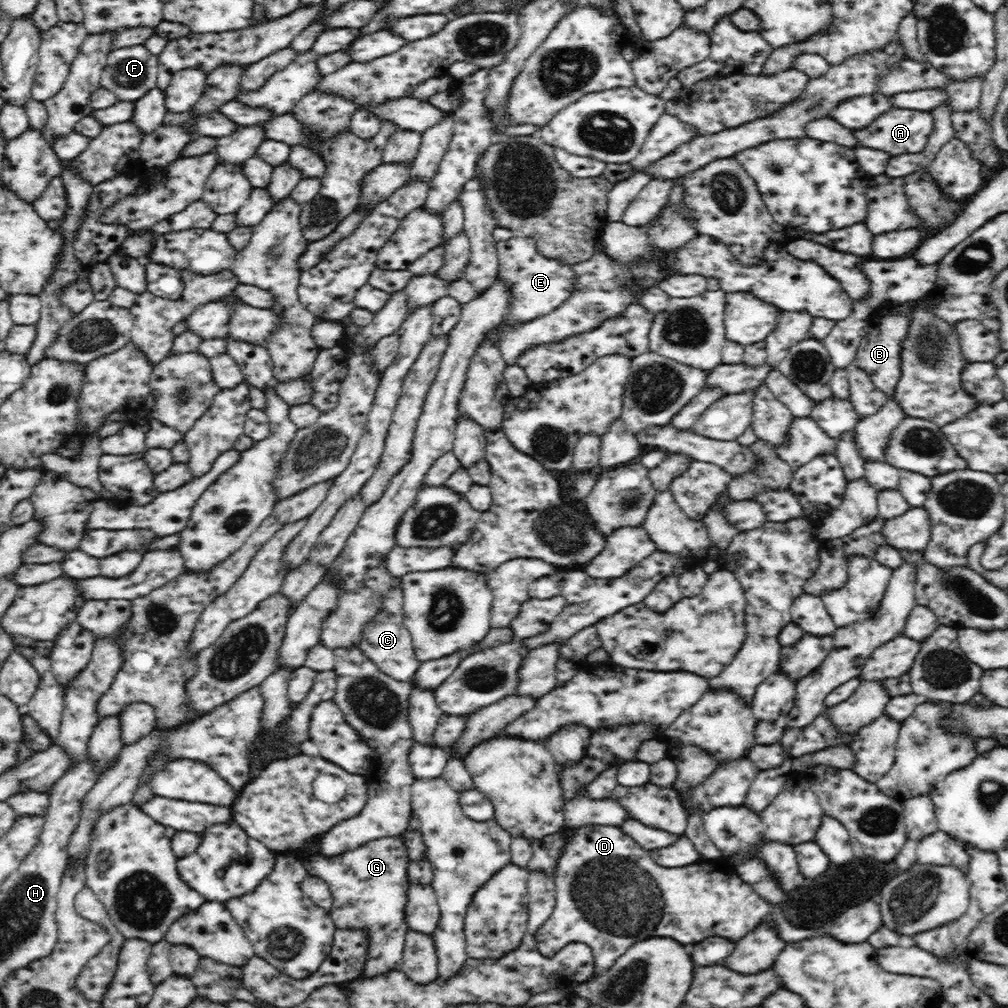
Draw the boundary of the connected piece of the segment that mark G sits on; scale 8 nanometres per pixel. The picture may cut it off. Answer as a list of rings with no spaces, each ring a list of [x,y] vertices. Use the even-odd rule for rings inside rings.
[[[384,837],[363,843],[360,848],[342,852],[334,857],[310,854],[305,868],[312,876],[329,884],[332,906],[329,916],[340,930],[366,928],[370,944],[368,958],[361,978],[374,978],[394,971],[402,962],[405,936],[409,931],[404,908],[407,902],[409,862],[408,847],[402,837]]]

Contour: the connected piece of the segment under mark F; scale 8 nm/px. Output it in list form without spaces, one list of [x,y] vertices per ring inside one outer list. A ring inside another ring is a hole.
[[[143,44],[110,51],[101,72],[100,86],[115,94],[118,100],[134,103],[157,86],[158,63],[157,55],[150,53]]]

